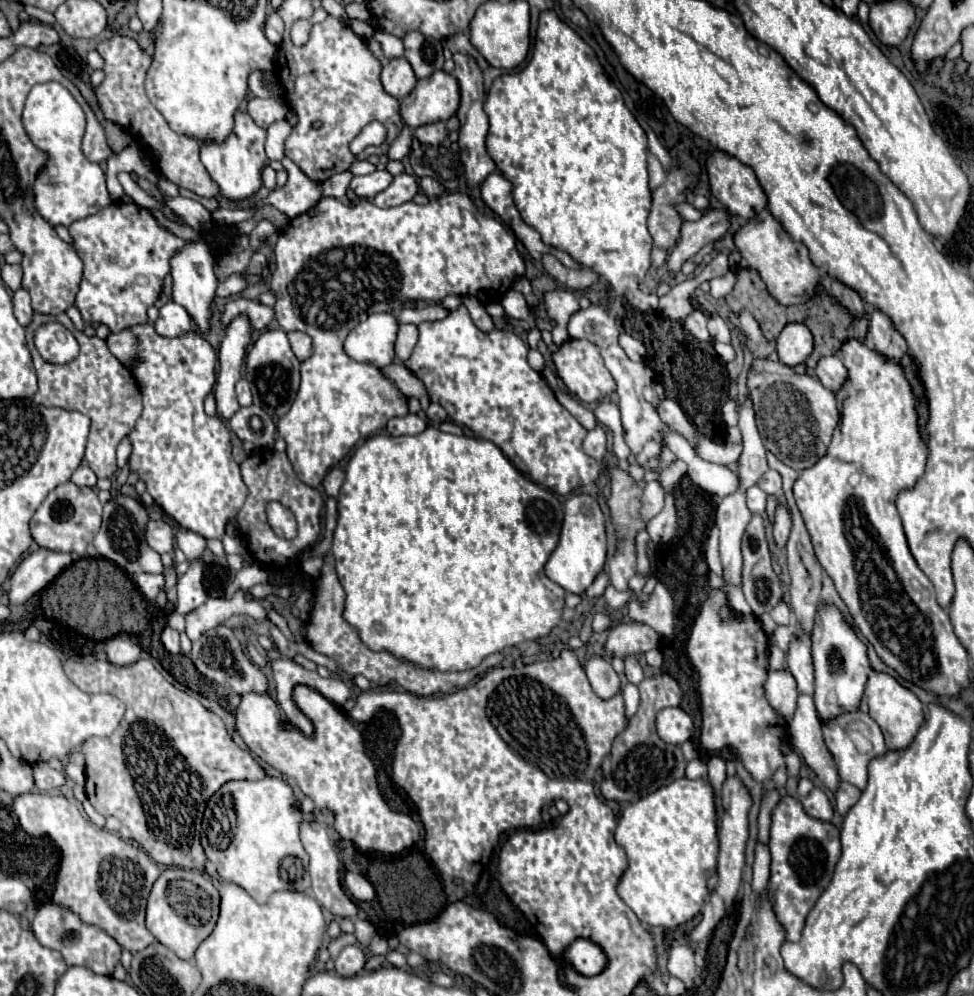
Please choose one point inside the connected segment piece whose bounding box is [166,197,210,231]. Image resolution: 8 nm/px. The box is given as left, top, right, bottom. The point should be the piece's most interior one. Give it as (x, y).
(191, 211)

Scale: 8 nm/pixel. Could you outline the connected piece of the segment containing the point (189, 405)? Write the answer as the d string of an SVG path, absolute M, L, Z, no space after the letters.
M152 323L132 325L124 331L110 333L110 351L116 359L130 369L140 393L142 393L142 415L128 435L132 443L132 453L128 457L128 467L146 483L146 491L152 495L154 503L160 505L176 523L184 529L200 533L202 537L222 539L228 519L236 517L238 509L246 499L246 485L240 477L240 467L232 459L230 431L224 421L208 417L204 413L204 397L212 391L216 383L216 361L218 355L214 347L198 333L188 331L180 337L162 337L154 331Z

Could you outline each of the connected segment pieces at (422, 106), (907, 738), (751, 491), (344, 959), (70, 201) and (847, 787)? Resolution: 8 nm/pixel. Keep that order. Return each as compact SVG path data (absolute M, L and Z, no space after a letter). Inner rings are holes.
M434 71L430 77L420 79L414 91L402 99L402 119L416 129L434 121L446 121L456 115L460 107L458 79L446 71Z
M872 671L872 675L868 677L864 695L868 701L870 717L880 725L880 729L884 733L886 747L888 749L904 749L906 745L910 745L910 741L914 739L916 731L920 729L920 725L924 721L924 705L920 703L920 699L884 671Z
M752 485L746 489L746 503L752 513L760 515L766 509L766 493L758 485Z
M348 945L336 959L336 973L342 977L352 977L364 969L366 957L360 945Z
M40 83L36 85L26 99L24 107L24 129L42 151L50 155L50 161L38 173L34 183L36 193L36 205L38 213L50 223L50 225L72 225L78 219L86 219L102 209L106 209L112 203L112 195L106 189L104 171L100 165L90 163L80 149L80 141L84 135L86 117L82 113L82 107L76 103L76 99L70 95L70 91L56 83Z
M840 783L840 789L836 793L836 809L840 815L846 815L846 811L858 801L860 797L860 791L850 785L850 783Z

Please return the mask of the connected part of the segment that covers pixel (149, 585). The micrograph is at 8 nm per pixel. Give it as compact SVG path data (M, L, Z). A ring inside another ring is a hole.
M140 573L134 577L136 585L140 587L140 591L144 593L146 599L154 601L154 597L158 595L160 589L164 589L164 575L148 575L148 573Z

